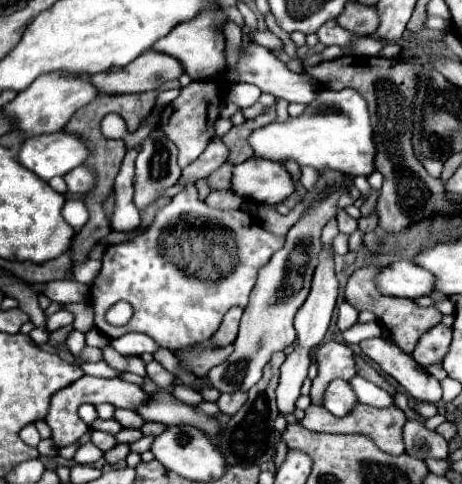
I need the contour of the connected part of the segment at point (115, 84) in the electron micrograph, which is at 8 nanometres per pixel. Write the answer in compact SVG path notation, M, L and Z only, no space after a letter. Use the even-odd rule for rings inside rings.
M149 49L133 63L121 69L107 69L105 73L97 73L91 77L91 81L99 87L101 93L121 95L159 89L165 81L179 79L183 73L185 69L175 57Z

